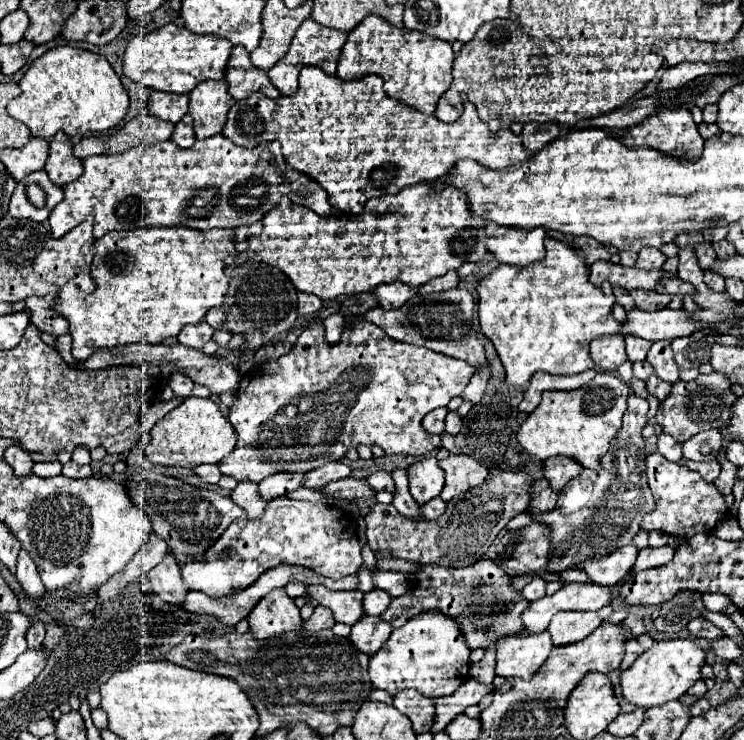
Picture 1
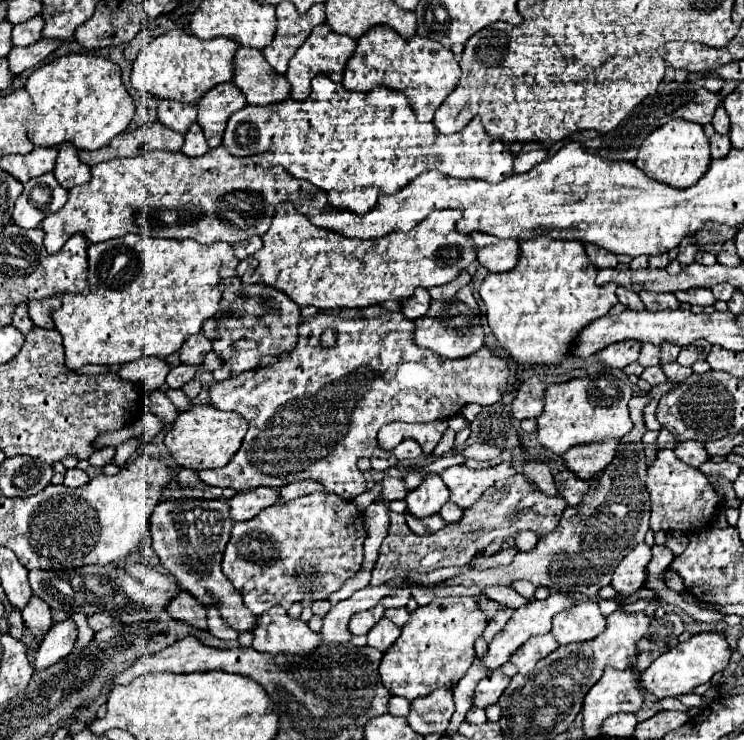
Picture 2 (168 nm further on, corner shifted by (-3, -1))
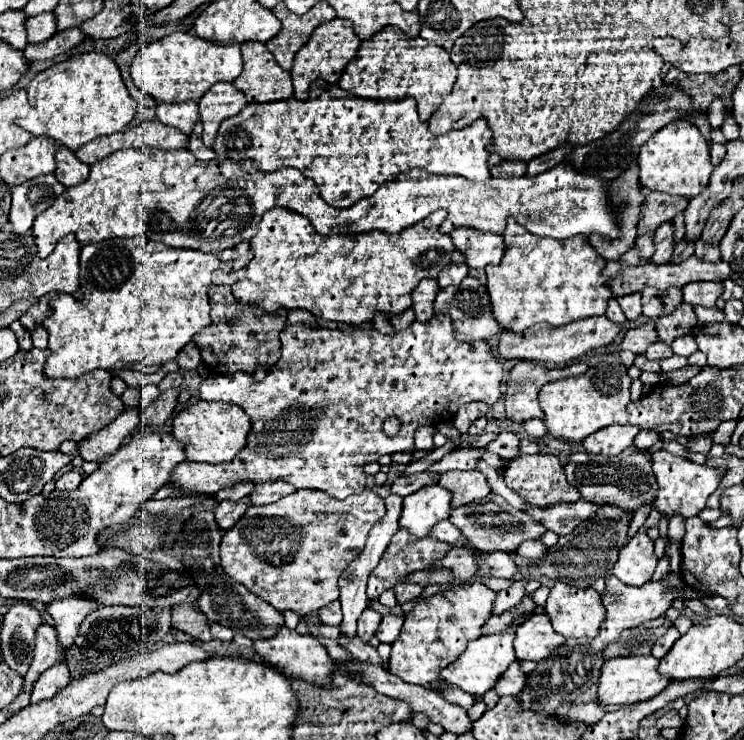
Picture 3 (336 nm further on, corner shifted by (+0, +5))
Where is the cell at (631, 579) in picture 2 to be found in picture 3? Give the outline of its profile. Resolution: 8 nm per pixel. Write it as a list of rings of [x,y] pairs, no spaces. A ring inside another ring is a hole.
[[[637,532],[631,542],[621,548],[621,554],[613,566],[615,576],[629,586],[643,586],[651,580],[657,566],[653,552],[653,540],[645,532]]]

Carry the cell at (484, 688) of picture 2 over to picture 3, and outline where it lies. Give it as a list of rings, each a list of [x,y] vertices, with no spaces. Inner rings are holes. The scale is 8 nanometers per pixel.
[[[515,660],[509,668],[507,668],[507,672],[497,680],[497,684],[495,684],[495,692],[499,694],[499,696],[517,696],[523,688],[527,686],[527,674],[521,670],[521,664],[519,664],[519,660]]]

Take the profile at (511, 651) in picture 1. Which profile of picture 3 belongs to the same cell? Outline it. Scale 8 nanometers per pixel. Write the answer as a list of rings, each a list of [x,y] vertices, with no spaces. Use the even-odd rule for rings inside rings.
[[[537,612],[517,628],[515,652],[519,660],[539,662],[555,648],[563,646],[563,642],[565,638],[553,630],[549,616],[545,612]]]

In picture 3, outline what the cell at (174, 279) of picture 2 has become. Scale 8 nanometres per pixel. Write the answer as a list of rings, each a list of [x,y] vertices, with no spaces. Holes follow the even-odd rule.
[[[113,238],[101,244],[87,244],[81,248],[81,288],[83,300],[71,294],[58,294],[51,302],[51,316],[43,322],[43,328],[49,332],[51,350],[45,362],[45,376],[49,378],[79,378],[91,370],[103,368],[109,372],[121,370],[117,362],[133,366],[143,362],[145,366],[161,366],[169,360],[175,360],[177,352],[193,340],[207,324],[211,324],[211,306],[209,306],[209,286],[211,274],[219,268],[219,258],[215,254],[205,254],[199,250],[175,250],[167,248],[161,242],[137,238]]]

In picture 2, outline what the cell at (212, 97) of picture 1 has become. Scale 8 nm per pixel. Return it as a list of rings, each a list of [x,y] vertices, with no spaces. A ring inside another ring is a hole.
[[[226,82],[222,86],[214,86],[210,94],[204,94],[198,100],[198,124],[206,134],[206,142],[210,148],[222,144],[222,134],[228,118],[246,106],[246,98],[234,82]]]

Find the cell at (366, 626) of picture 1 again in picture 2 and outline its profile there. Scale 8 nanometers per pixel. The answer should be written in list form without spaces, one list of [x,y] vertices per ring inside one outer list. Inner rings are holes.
[[[382,616],[374,624],[374,630],[370,630],[370,634],[368,634],[368,646],[376,648],[380,652],[386,652],[396,642],[398,636],[400,636],[400,628],[394,622],[390,622],[386,616]]]

